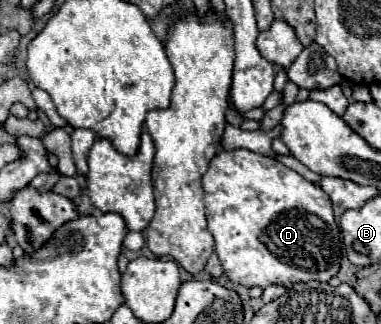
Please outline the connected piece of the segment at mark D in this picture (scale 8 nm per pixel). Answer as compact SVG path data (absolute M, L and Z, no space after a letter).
M222 150L218 152L208 166L208 172L202 176L204 182L204 206L206 206L206 220L208 220L208 230L214 236L216 242L216 254L220 258L220 264L224 268L224 274L234 282L234 284L242 284L242 286L260 286L260 288L268 288L272 284L284 286L284 288L292 288L296 282L328 282L332 276L338 274L340 270L340 258L342 258L342 242L340 242L340 230L338 224L334 220L334 212L332 212L332 200L330 196L326 196L326 192L318 186L312 184L308 180L304 180L298 172L286 168L284 164L280 164L274 158L250 152L250 150Z

